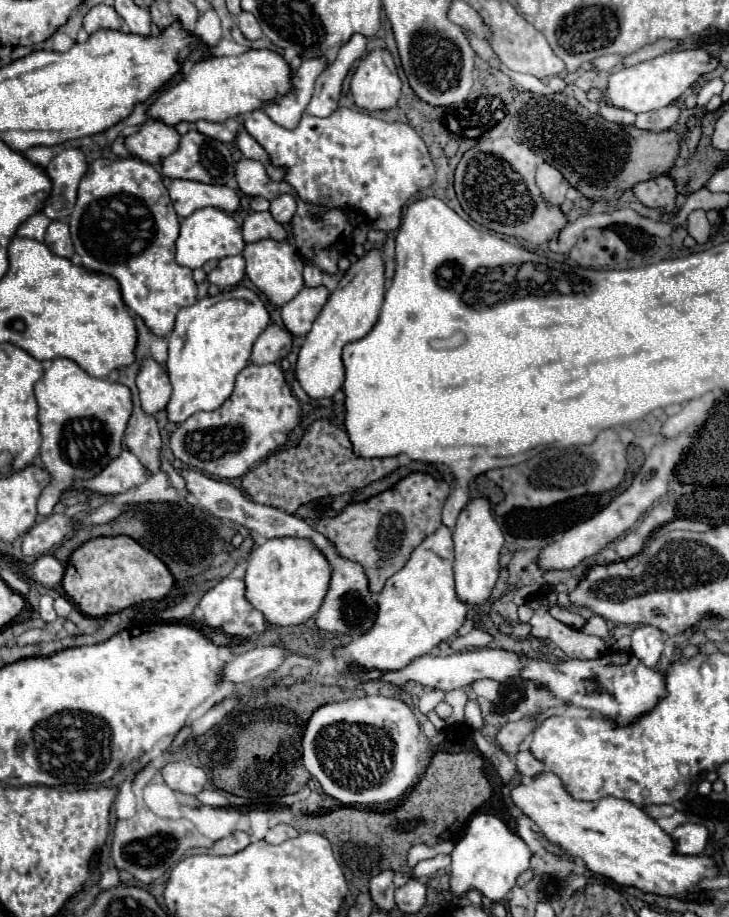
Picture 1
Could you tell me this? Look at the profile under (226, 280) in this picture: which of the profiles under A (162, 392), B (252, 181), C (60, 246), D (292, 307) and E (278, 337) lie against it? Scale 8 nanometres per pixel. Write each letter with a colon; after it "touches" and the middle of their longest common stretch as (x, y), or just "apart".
A: apart
B: apart
C: apart
D: apart
E: apart

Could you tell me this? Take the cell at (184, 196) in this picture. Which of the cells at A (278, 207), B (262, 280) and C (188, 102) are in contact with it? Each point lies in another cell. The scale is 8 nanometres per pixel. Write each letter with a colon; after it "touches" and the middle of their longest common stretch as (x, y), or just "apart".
A: apart
B: apart
C: apart

